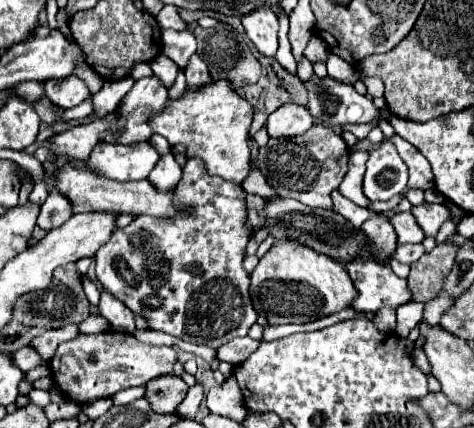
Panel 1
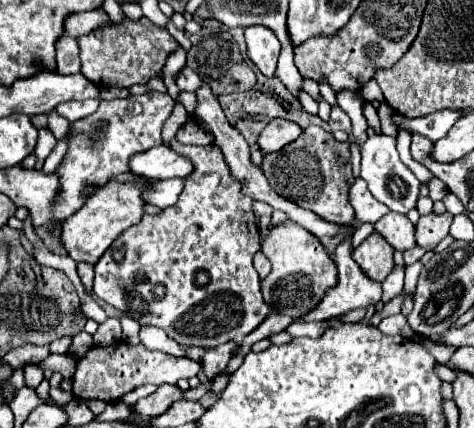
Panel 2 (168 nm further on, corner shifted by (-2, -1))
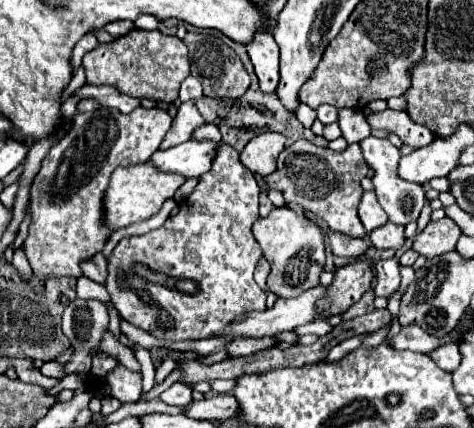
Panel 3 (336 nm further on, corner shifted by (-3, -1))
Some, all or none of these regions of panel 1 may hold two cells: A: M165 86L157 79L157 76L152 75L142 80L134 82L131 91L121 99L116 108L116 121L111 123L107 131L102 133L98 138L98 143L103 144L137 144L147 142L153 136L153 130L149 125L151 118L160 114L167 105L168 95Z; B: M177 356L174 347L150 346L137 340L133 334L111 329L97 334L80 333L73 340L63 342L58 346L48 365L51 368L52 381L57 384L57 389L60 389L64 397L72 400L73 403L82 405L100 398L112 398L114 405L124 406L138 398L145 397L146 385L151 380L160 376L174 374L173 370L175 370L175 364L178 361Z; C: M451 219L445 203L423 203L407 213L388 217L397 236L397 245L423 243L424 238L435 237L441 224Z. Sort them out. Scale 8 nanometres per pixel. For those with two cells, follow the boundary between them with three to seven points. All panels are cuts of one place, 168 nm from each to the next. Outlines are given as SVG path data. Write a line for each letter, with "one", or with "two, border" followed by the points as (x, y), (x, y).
A: one
B: two, border (145, 385), (125, 387), (117, 391), (112, 397)
C: two, border (410, 211), (417, 224), (424, 237)

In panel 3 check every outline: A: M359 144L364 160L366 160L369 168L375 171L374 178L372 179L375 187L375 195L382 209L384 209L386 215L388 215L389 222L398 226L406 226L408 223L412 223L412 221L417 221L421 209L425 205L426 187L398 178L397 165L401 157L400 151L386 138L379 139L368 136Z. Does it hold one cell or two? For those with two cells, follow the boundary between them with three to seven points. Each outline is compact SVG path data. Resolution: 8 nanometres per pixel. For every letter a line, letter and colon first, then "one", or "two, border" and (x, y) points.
A: one

